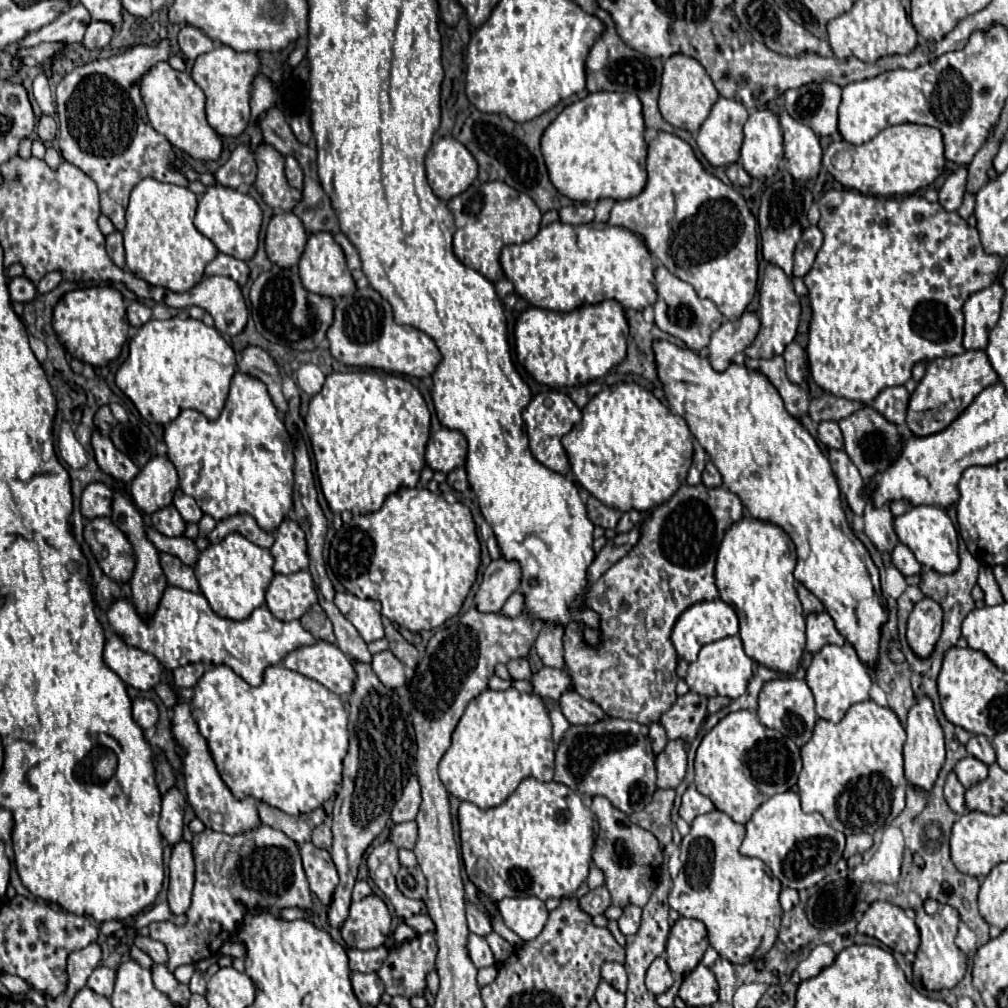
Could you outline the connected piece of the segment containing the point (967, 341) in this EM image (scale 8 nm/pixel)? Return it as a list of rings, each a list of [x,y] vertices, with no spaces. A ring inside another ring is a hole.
[[[994,281],[990,287],[972,293],[964,303],[964,347],[966,349],[986,349],[988,333],[998,323],[1004,287]]]

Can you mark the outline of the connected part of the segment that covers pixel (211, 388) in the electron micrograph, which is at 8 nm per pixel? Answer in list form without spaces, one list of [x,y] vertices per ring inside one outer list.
[[[172,317],[166,321],[150,319],[130,339],[130,353],[116,373],[116,385],[136,405],[138,413],[150,423],[166,425],[174,421],[184,409],[196,409],[208,421],[216,421],[224,409],[234,373],[236,373],[236,353],[214,327],[208,327],[192,317],[188,319]]]

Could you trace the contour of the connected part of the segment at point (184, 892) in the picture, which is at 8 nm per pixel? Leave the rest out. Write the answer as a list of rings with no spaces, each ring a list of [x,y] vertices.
[[[180,841],[172,849],[170,859],[170,885],[168,885],[168,905],[174,915],[182,915],[190,907],[192,885],[194,885],[194,857],[192,845]]]

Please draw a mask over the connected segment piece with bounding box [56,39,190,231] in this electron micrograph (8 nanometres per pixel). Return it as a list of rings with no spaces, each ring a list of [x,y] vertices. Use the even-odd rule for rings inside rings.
[[[168,39],[158,41],[156,47],[138,45],[138,47],[132,47],[124,53],[120,53],[120,55],[112,55],[110,59],[96,59],[92,63],[76,67],[68,75],[64,75],[64,79],[60,81],[60,85],[56,89],[56,105],[58,105],[58,121],[60,121],[60,131],[58,131],[60,153],[66,161],[70,161],[72,165],[78,165],[98,185],[100,209],[114,223],[114,227],[118,231],[124,229],[124,213],[126,213],[126,207],[128,207],[128,197],[130,197],[130,191],[134,189],[134,185],[140,179],[154,177],[158,181],[184,185],[184,187],[190,183],[180,171],[172,169],[172,165],[176,165],[178,169],[182,169],[184,165],[176,157],[176,153],[172,151],[172,145],[168,143],[168,139],[152,129],[152,125],[146,117],[144,103],[140,99],[140,85],[138,85],[140,75],[144,71],[148,71],[152,65],[166,61],[168,57],[170,57],[170,41]],[[74,91],[76,91],[76,107],[70,105]],[[132,151],[138,153],[138,163],[134,161],[134,167],[132,167],[132,161],[130,161],[132,157],[128,157],[128,155],[132,155]]]

